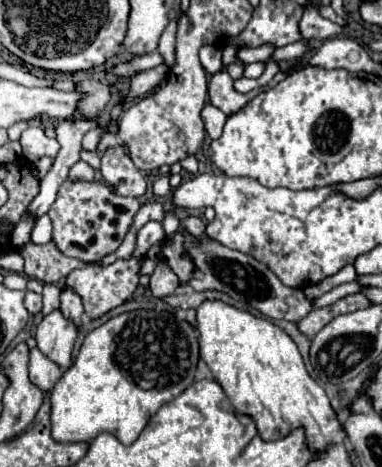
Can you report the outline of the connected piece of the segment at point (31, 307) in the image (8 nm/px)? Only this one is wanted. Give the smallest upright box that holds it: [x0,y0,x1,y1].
[25,291,41,315]

